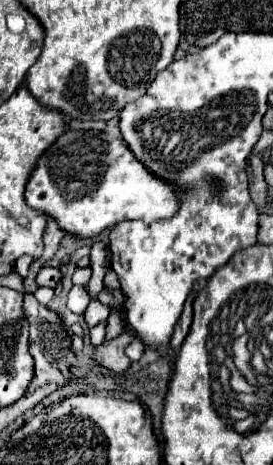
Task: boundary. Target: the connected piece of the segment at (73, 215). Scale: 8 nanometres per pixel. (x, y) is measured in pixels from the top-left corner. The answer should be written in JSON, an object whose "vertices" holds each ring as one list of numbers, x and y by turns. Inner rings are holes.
{"vertices":[[65,131,39,157,25,187,25,201,31,209,51,217,65,233,87,239,87,237,97,237,103,229,109,229,115,223,127,219,141,219,141,221,169,219,179,209,181,199,173,189,173,185,151,175,135,159,135,155,131,155,129,147,121,139,113,139,103,131]]}

